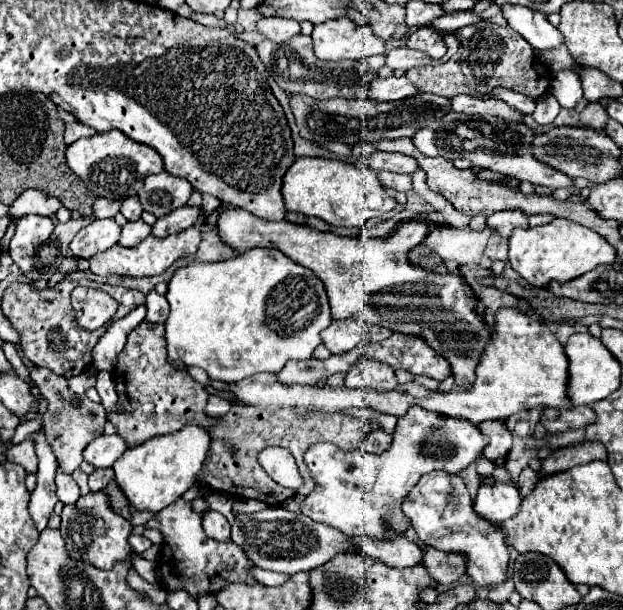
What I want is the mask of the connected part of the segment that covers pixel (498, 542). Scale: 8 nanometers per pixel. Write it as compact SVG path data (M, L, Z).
M438 472L438 480L430 480L432 474L416 482L402 502L402 512L410 520L412 528L418 532L418 538L436 550L444 552L462 552L468 554L468 574L478 586L500 586L508 580L508 562L510 552L504 544L504 536L492 528L492 524L480 518L474 508L470 494L464 486L464 480Z

